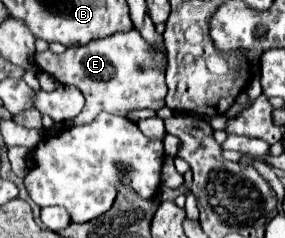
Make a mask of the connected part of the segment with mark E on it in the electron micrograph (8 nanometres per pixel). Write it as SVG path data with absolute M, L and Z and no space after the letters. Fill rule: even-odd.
M136 30L92 40L80 48L66 48L62 54L54 54L52 50L36 52L36 66L60 84L72 84L84 94L86 106L72 120L76 126L92 122L100 112L126 116L130 110L160 110L164 106L166 56L152 52Z

